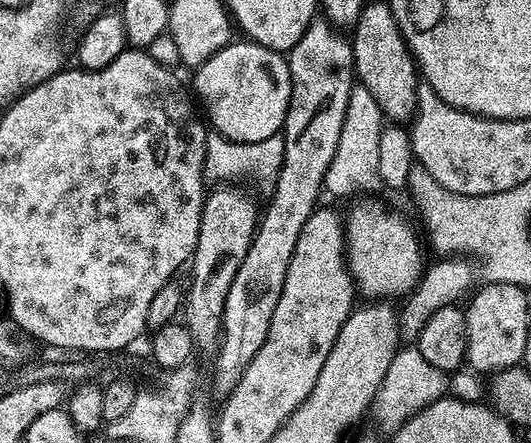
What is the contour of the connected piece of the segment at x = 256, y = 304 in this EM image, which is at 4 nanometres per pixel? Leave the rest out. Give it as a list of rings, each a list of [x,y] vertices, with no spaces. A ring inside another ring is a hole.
[[[322,17],[313,19],[312,23],[306,29],[306,33],[302,33],[302,37],[298,37],[298,41],[292,46],[291,51],[287,52],[288,72],[290,73],[290,81],[292,88],[290,89],[290,101],[288,102],[288,112],[284,118],[282,134],[284,136],[284,156],[282,157],[282,165],[280,171],[274,180],[274,188],[276,187],[272,201],[268,205],[268,209],[259,216],[256,233],[252,236],[252,244],[246,253],[246,257],[242,261],[242,265],[238,265],[238,273],[234,273],[234,281],[230,281],[230,293],[226,293],[226,305],[224,306],[224,322],[222,324],[222,338],[219,340],[218,348],[220,352],[216,355],[216,368],[212,371],[212,391],[217,395],[220,401],[228,398],[228,395],[238,385],[238,381],[242,381],[242,373],[246,373],[246,365],[250,365],[250,361],[254,361],[254,353],[258,353],[258,349],[262,349],[262,341],[266,341],[266,333],[270,333],[270,317],[274,317],[274,308],[278,306],[278,297],[282,297],[282,285],[286,285],[286,269],[290,269],[290,257],[294,257],[294,245],[298,245],[298,237],[302,233],[302,225],[306,225],[306,221],[312,216],[312,212],[317,210],[316,203],[322,196],[324,188],[324,178],[326,171],[330,168],[330,163],[334,159],[335,150],[338,149],[338,139],[342,132],[343,119],[346,117],[346,105],[350,97],[351,89],[354,84],[354,68],[352,66],[352,44],[347,38],[342,39],[341,35],[328,21]]]

